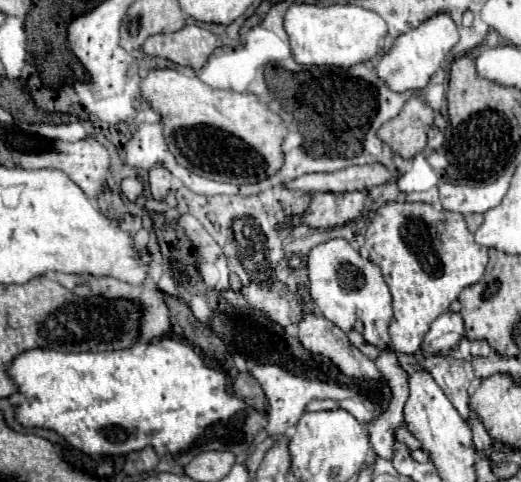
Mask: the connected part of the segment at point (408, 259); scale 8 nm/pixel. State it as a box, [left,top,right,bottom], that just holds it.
[362,202,488,354]

